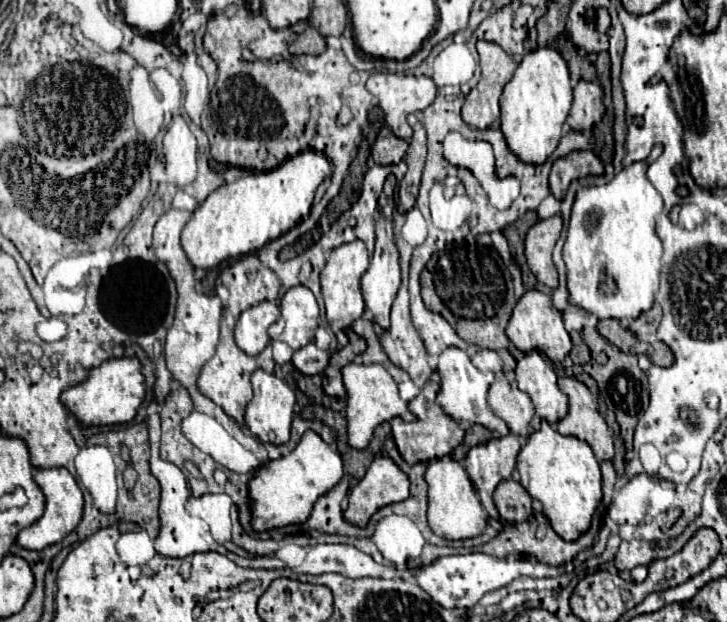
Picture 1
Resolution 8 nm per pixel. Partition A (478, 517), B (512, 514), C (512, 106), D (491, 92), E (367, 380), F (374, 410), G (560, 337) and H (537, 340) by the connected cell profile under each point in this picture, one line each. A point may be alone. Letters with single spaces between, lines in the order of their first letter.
A
B
C
D
E F
G H

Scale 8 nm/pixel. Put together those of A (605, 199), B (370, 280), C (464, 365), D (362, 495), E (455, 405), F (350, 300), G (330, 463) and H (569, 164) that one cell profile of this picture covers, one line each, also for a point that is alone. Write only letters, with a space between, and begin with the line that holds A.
A
B
C E
D
F
G
H

